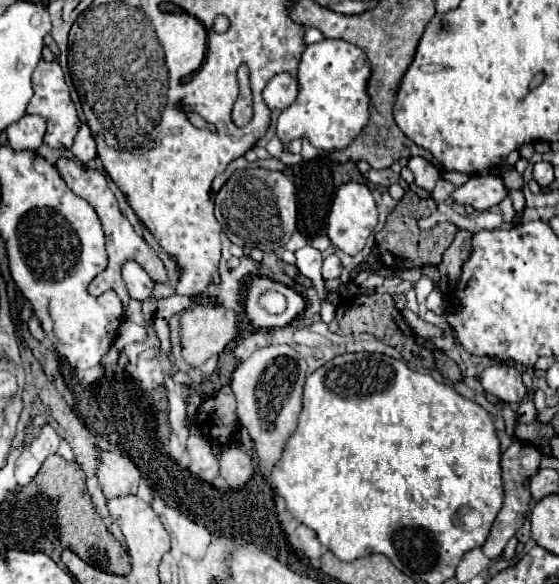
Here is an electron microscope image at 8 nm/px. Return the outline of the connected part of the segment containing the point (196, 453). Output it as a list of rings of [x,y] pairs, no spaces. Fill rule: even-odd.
[[[191,435],[187,441],[187,449],[193,461],[189,471],[203,481],[213,481],[219,475],[219,457],[213,455],[211,443],[203,435]]]

